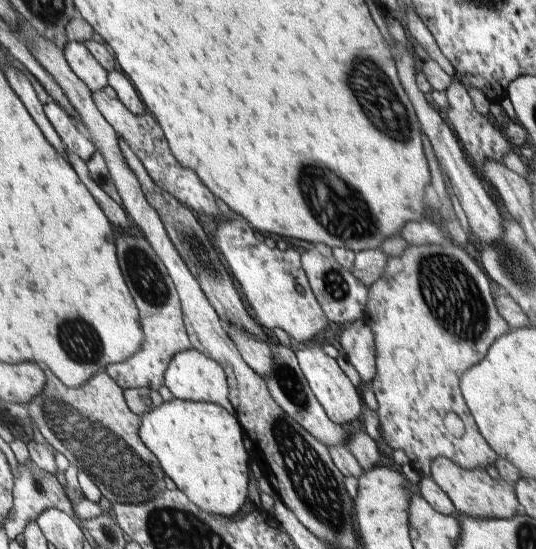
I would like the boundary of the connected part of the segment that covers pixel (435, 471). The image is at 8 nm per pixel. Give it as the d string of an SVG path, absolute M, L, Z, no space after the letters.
M437 457L430 464L430 477L449 496L459 515L480 519L510 519L519 513L520 502L514 485L493 471L483 469L470 471L457 466L447 457Z

